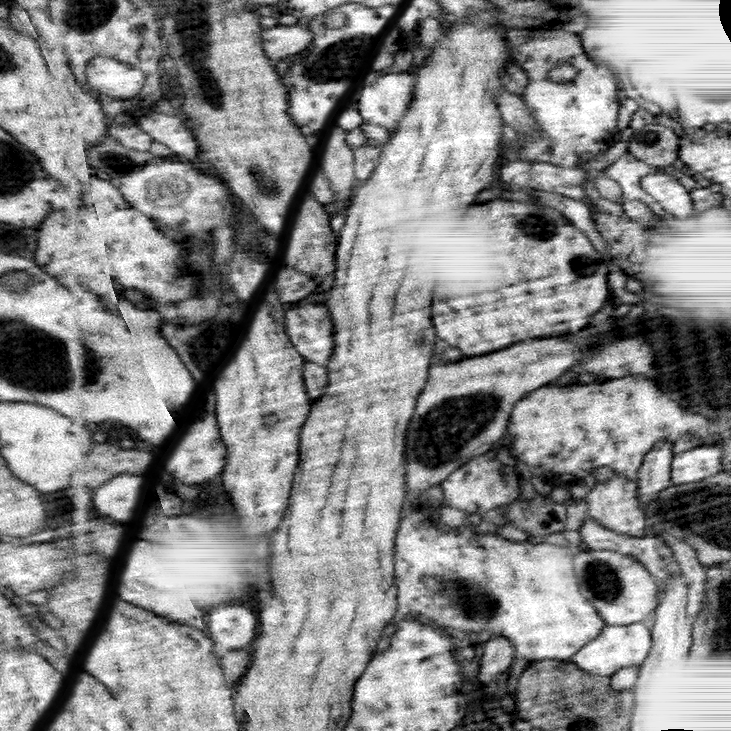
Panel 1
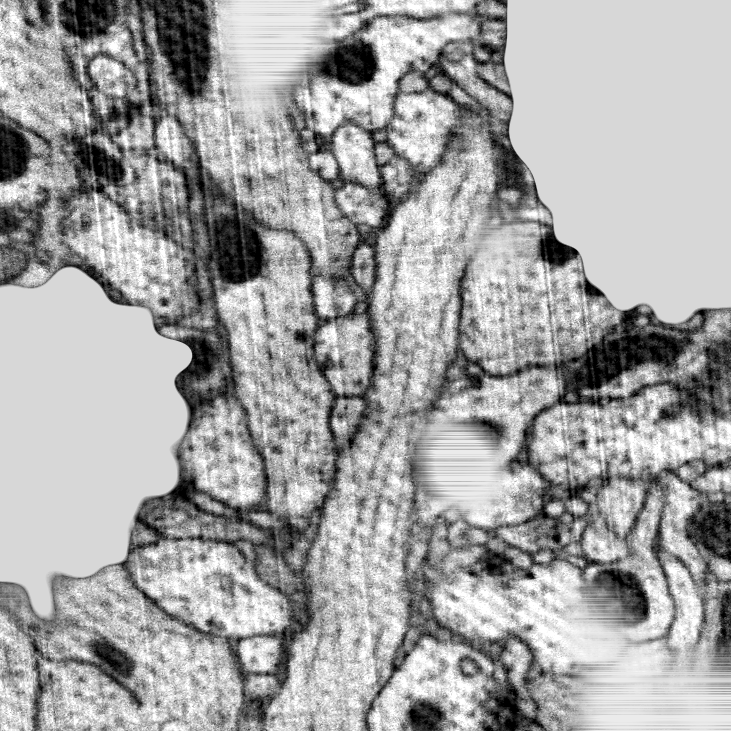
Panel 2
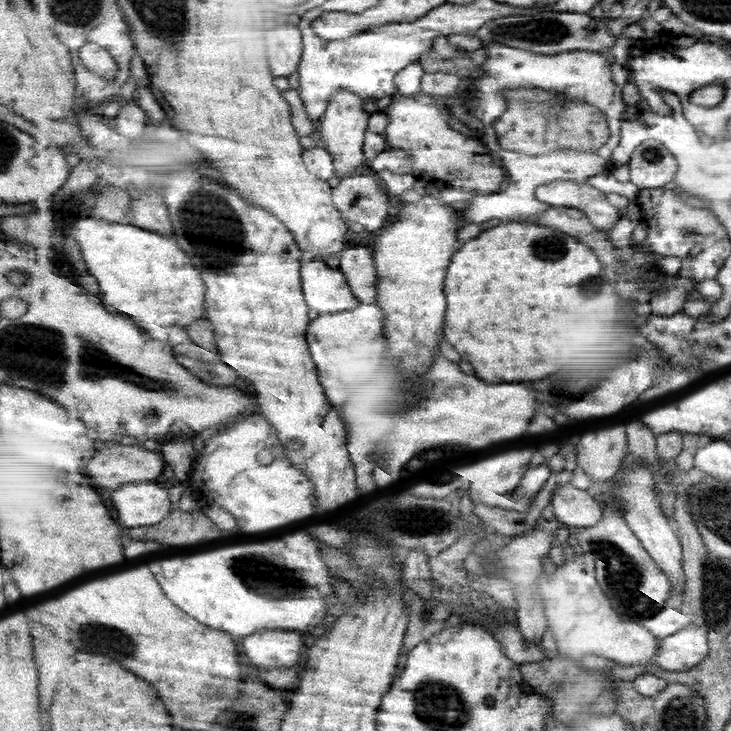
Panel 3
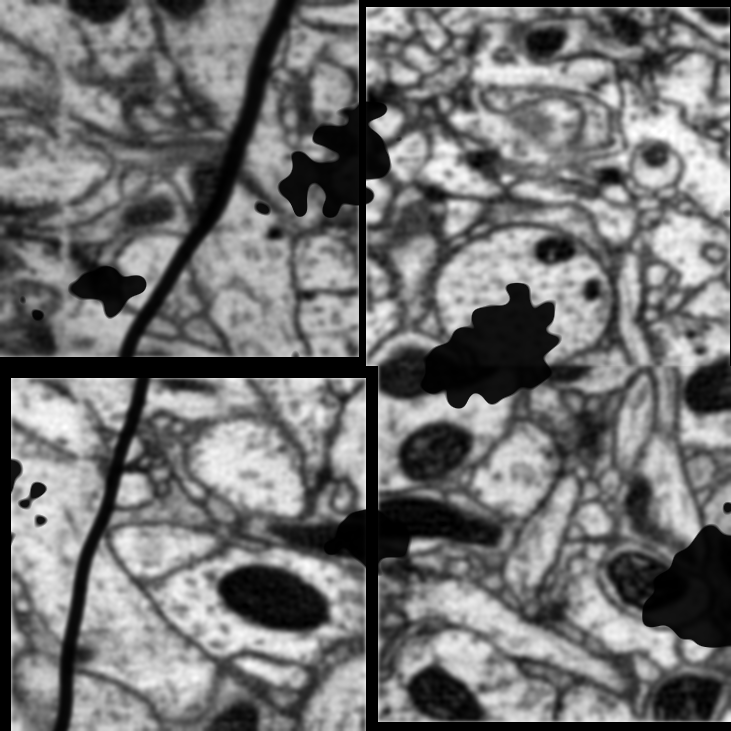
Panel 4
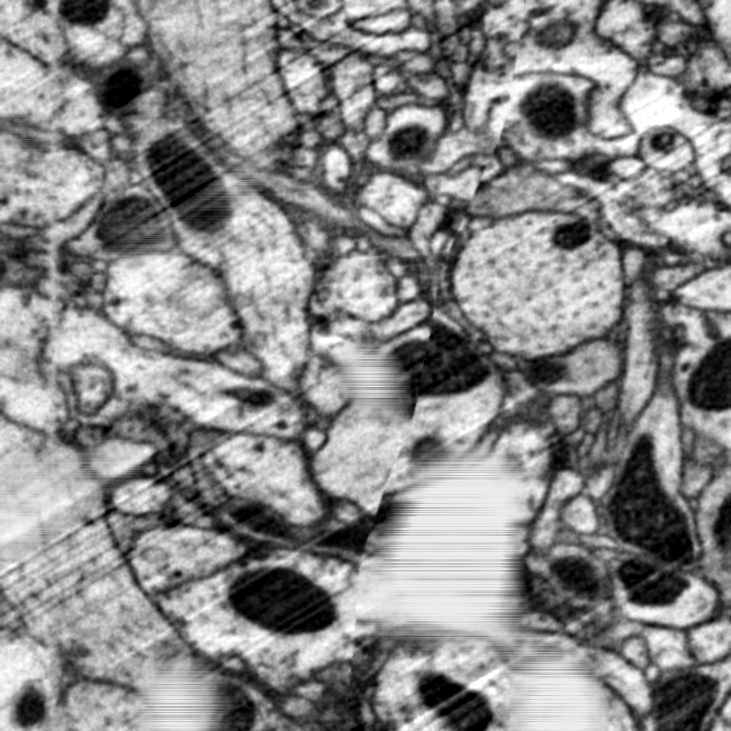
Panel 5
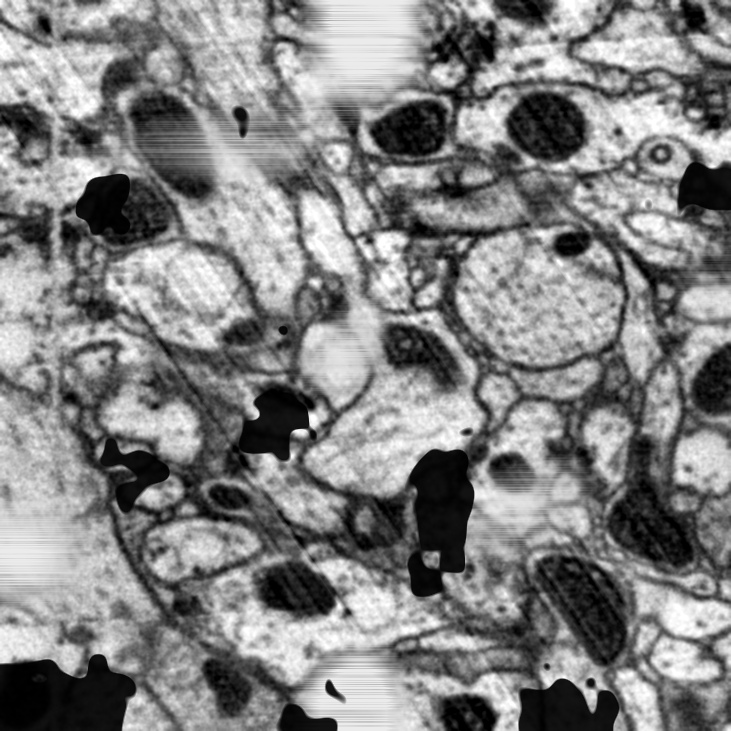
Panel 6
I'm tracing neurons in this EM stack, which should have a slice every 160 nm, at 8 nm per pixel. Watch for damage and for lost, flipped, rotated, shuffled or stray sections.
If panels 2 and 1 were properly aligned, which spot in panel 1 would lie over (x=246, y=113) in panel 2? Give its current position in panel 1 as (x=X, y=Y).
(x=258, y=106)

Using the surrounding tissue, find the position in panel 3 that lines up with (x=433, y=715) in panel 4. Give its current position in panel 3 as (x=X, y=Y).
(x=438, y=723)

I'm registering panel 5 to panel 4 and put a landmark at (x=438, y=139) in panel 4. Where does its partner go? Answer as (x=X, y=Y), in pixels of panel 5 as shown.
(x=450, y=147)

